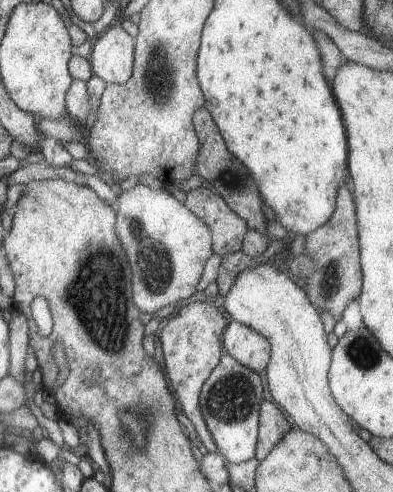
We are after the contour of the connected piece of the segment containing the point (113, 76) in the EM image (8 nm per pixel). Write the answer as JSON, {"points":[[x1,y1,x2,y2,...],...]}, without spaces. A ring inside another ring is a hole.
{"points":[[114,22,100,38,95,38,92,41,92,50,88,58,91,74,97,76,106,84,126,82,132,73,134,39,121,28,118,22]]}

